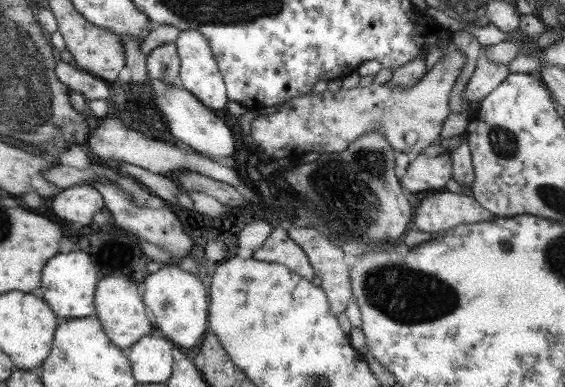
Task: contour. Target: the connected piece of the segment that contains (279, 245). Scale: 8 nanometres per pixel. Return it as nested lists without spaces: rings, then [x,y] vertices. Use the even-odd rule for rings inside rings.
[[[279,227],[269,233],[261,247],[256,249],[251,257],[256,261],[285,265],[300,277],[307,278],[309,282],[315,276],[314,269],[307,260],[307,254]]]

